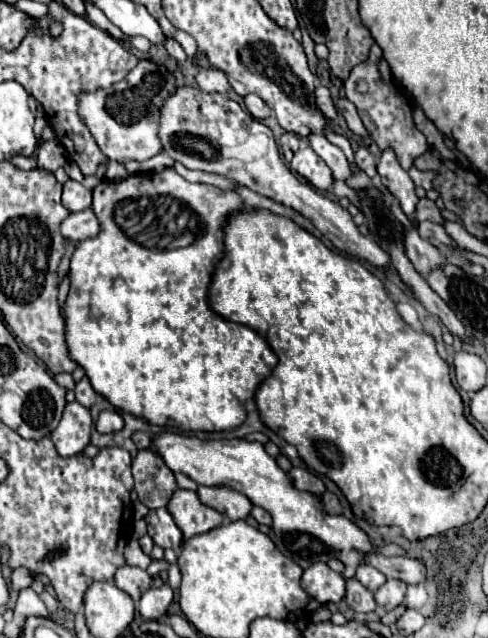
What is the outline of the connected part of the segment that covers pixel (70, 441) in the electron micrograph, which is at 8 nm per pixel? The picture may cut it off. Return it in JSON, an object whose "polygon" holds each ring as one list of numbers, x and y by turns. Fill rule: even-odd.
{"polygon":[[73,401,67,403,61,423,51,433,51,441,61,457,73,457,77,453,83,453,83,449,91,443,91,431,91,413,77,401]]}

